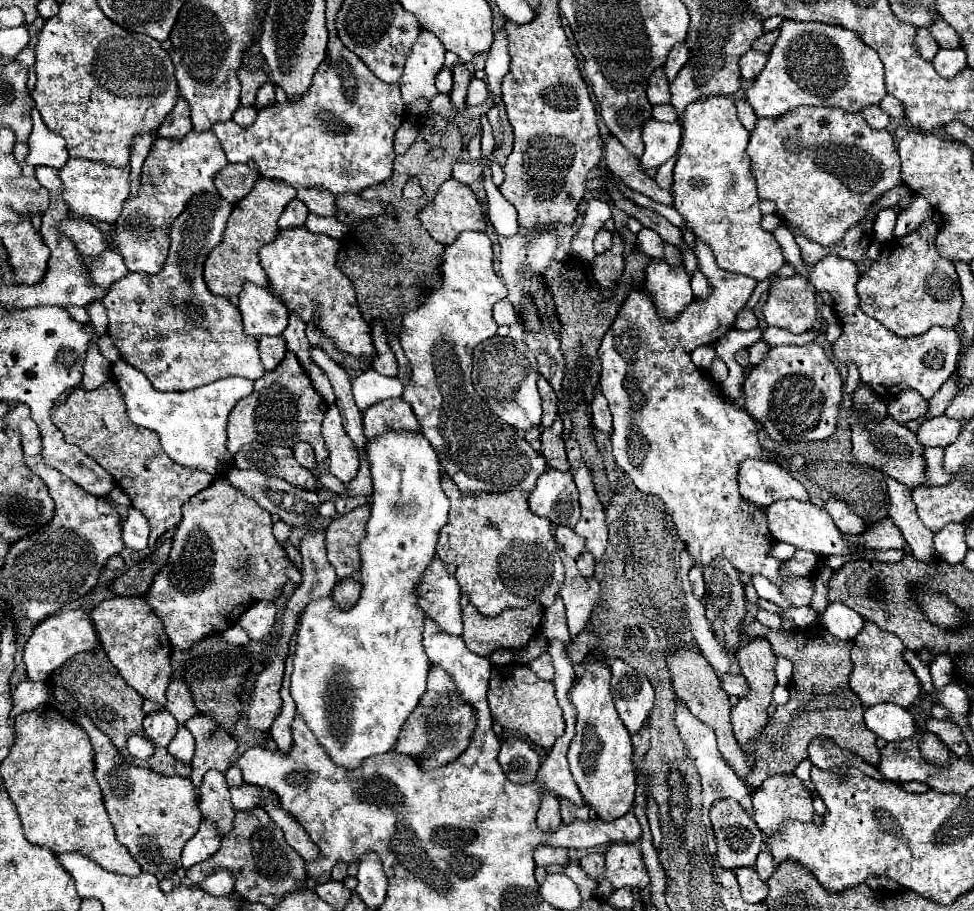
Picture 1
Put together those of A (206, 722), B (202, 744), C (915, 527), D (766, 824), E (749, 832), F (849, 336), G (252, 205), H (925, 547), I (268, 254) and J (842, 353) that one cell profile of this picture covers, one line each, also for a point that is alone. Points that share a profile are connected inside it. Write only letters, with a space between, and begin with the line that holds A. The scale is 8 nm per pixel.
A B
C H
D
E
F J
G
I

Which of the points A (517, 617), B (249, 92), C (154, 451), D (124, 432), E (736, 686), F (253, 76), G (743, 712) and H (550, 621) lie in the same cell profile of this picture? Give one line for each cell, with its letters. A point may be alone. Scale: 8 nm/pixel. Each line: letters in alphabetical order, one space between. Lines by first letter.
A
B F
C D
E
G
H

